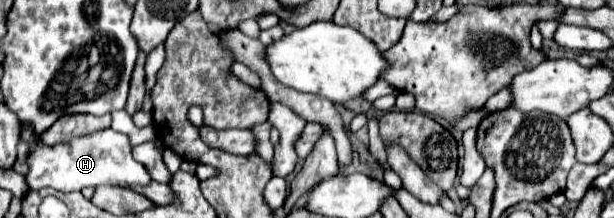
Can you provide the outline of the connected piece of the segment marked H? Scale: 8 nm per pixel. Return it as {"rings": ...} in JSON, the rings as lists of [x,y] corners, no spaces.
{"rings":[[[21,123],[21,141],[33,143],[27,155],[29,171],[25,175],[29,177],[29,189],[53,187],[55,191],[67,193],[67,191],[81,191],[83,187],[99,187],[99,185],[147,187],[151,181],[147,167],[131,157],[129,139],[113,129],[101,129],[99,133],[89,133],[89,137],[75,137],[75,141],[69,141],[67,145],[49,147],[39,139],[39,135],[31,129],[31,125]]]}

